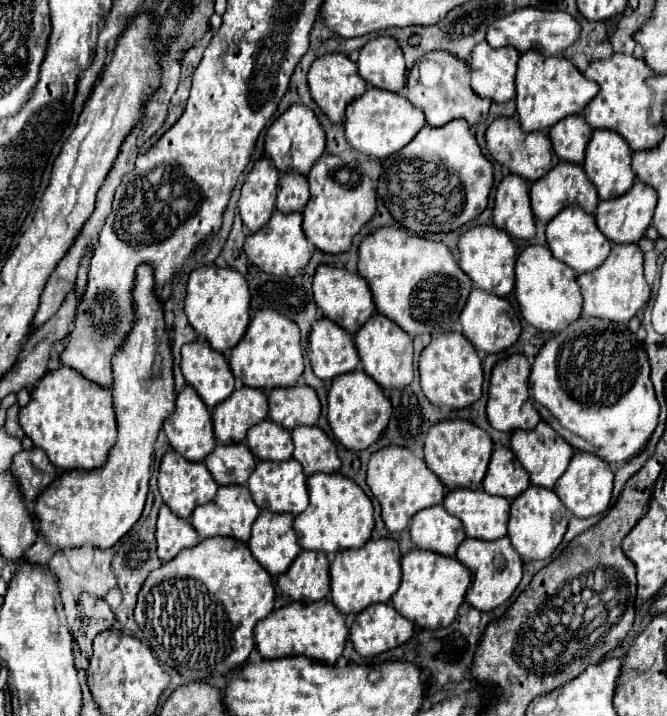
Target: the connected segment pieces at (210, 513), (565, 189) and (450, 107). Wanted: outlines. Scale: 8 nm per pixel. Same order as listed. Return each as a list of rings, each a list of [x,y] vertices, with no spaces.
[[[241,485],[239,487],[219,487],[211,503],[195,507],[191,515],[191,525],[195,527],[201,539],[221,535],[221,537],[233,537],[233,539],[247,543],[251,537],[251,525],[255,523],[257,515],[259,515],[259,507],[253,503],[247,487],[241,487]]]
[[[559,161],[549,171],[549,175],[541,177],[537,183],[531,185],[531,207],[533,207],[535,217],[541,223],[549,223],[567,205],[579,205],[587,213],[593,213],[597,209],[597,205],[599,205],[599,197],[597,197],[597,189],[593,187],[593,183],[589,183],[589,179],[587,179],[581,165]]]
[[[435,51],[421,57],[415,63],[415,67],[409,71],[407,99],[425,113],[427,123],[431,127],[441,127],[453,119],[465,119],[469,125],[479,125],[481,121],[487,119],[491,101],[479,97],[471,89],[469,79],[471,79],[471,71],[465,61],[453,59],[453,55],[445,55],[445,51]]]

